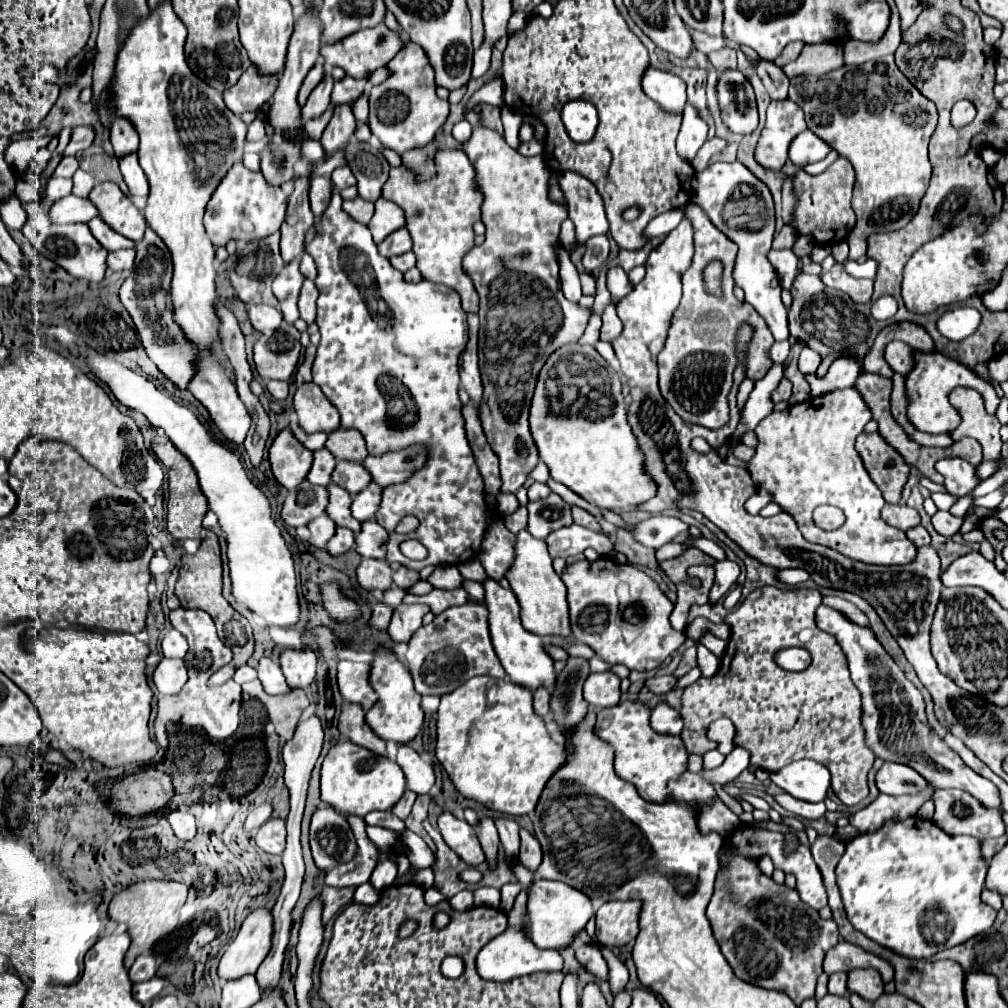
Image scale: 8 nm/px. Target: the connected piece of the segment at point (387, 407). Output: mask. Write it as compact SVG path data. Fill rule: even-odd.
M336 188L332 190L332 200L330 200L328 208L324 210L324 216L320 218L320 222L314 228L316 228L316 236L312 236L312 240L306 242L306 252L314 258L316 268L318 268L318 276L316 276L314 284L316 284L318 292L320 292L320 296L318 296L318 308L316 308L316 324L320 328L322 340L320 340L318 354L316 354L316 360L314 360L314 366L312 366L314 382L322 388L322 392L328 396L328 400L338 408L338 412L342 416L340 426L342 428L354 428L354 430L358 430L364 436L370 454L378 456L378 454L384 454L384 452L398 452L400 448L408 448L412 444L424 444L424 448L428 448L428 452L432 452L432 456L428 456L428 464L424 464L424 468L420 468L420 472L414 472L408 480L404 480L404 484L392 484L392 486L388 486L388 488L382 490L382 502L380 502L380 508L376 512L376 522L382 528L386 528L386 532L388 532L386 560L388 562L398 562L398 564L402 564L406 568L412 568L412 570L422 570L424 566L440 566L440 564L462 564L466 560L472 560L482 550L482 540L484 540L484 534L486 534L488 526L494 520L494 510L486 502L484 482L480 480L480 472L476 472L476 462L472 460L472 450L470 450L468 440L464 436L464 418L462 418L462 412L460 412L462 404L458 400L458 388L460 388L458 386L460 384L460 378L458 378L458 358L460 358L460 354L462 354L462 350L466 348L466 342L468 342L466 312L462 310L460 296L456 296L456 292L452 288L442 286L442 284L434 284L434 282L426 282L426 280L422 280L418 284L406 282L404 276L402 276L402 272L398 272L396 268L392 268L392 264L384 256L380 256L380 252L378 252L378 248L376 248L376 244L374 244L372 234L368 232L368 228L364 224L356 224L350 216L344 216L342 196L340 196L340 192ZM408 514L414 514L420 520L420 526L412 534L398 534L396 532L396 526ZM404 540L418 540L422 546L426 546L426 550L428 550L426 560L416 562L416 560L406 558L400 552L400 544Z

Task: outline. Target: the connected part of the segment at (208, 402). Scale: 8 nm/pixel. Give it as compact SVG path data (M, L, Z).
M202 356L200 364L198 364L198 372L192 378L188 390L194 394L196 400L200 400L200 404L210 412L212 422L216 424L216 428L226 436L226 440L236 442L236 446L240 446L246 438L246 432L250 428L250 414L246 410L246 406L242 404L242 400L238 398L236 386L232 384L228 372L220 366L220 362L216 360L216 356Z

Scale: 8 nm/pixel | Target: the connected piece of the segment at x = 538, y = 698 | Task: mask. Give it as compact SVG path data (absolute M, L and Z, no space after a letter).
M536 690L534 692L534 712L540 716L540 718L548 718L550 716L550 708L548 708L548 702L550 702L550 696L546 690Z

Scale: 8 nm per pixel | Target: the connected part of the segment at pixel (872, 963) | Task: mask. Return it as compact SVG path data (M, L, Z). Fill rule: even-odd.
M840 940L836 944L836 948L826 952L822 968L826 974L838 972L838 970L848 972L852 968L876 968L880 972L884 984L888 984L894 976L894 968L888 962L884 962L880 956L874 956L874 954L862 950L860 946L852 946L850 942L844 942L844 940Z

